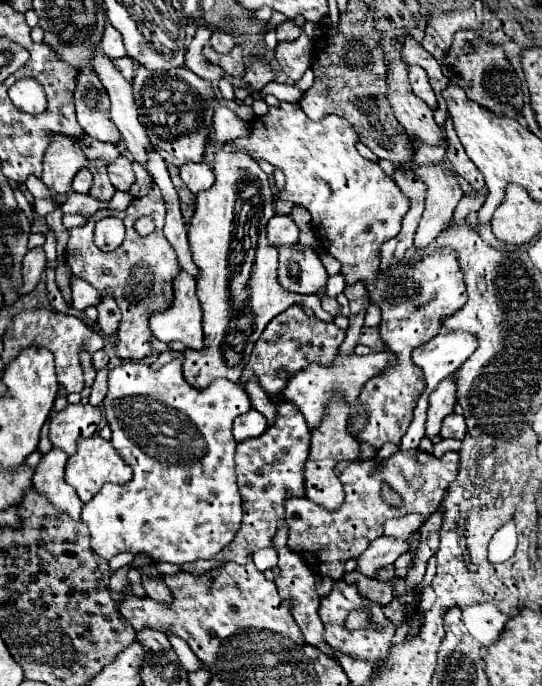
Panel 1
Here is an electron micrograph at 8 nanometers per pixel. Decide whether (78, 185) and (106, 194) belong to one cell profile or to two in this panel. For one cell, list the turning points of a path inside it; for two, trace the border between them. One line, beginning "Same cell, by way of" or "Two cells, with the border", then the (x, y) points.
Two cells, with the border (88, 166), (90, 168), (90, 171), (94, 174), (94, 182), (93, 185), (90, 187), (90, 192), (88, 194)

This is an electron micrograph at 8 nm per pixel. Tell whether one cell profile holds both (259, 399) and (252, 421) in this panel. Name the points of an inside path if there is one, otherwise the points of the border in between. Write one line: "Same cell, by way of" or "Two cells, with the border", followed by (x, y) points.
Two cells, with the border (251, 408), (254, 408), (256, 411), (262, 413), (262, 415), (264, 415), (264, 417), (266, 417), (266, 419), (268, 420), (269, 424)

